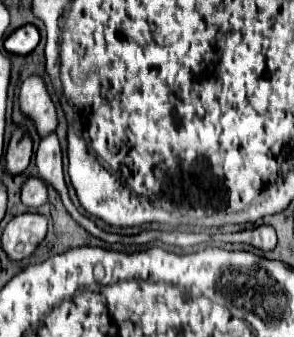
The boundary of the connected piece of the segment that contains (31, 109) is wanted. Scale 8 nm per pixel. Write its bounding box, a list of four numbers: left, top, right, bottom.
[20,74,58,136]

